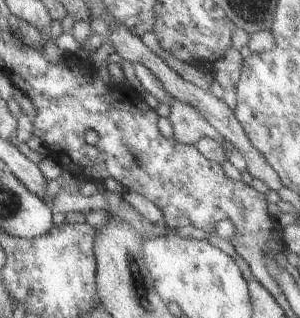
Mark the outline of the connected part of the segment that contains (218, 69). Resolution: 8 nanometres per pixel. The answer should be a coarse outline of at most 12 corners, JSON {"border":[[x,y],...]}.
{"border":[[235,47],[213,64],[223,100],[235,109],[243,57]]}

